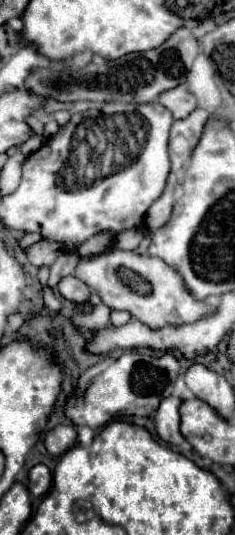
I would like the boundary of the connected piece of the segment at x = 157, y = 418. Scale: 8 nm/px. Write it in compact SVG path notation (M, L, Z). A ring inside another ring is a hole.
M178 397L162 399L154 415L154 427L156 427L158 437L170 445L180 445L184 441L184 437L180 435L180 413L178 413L180 403L182 399Z

